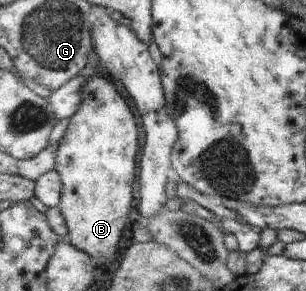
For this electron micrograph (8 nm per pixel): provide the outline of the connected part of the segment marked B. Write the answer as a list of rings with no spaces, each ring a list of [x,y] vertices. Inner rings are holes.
[[[88,67],[82,74],[82,103],[80,109],[70,118],[65,134],[60,139],[58,147],[56,171],[60,174],[63,183],[63,195],[59,205],[64,215],[68,229],[68,239],[78,249],[88,253],[99,265],[110,263],[116,259],[120,249],[120,241],[124,235],[124,227],[130,222],[130,207],[132,199],[137,196],[134,191],[136,173],[138,169],[138,151],[140,151],[140,139],[138,139],[138,123],[132,115],[132,109],[128,107],[126,99],[120,95],[120,89],[116,89],[108,79],[99,75],[95,69]]]

